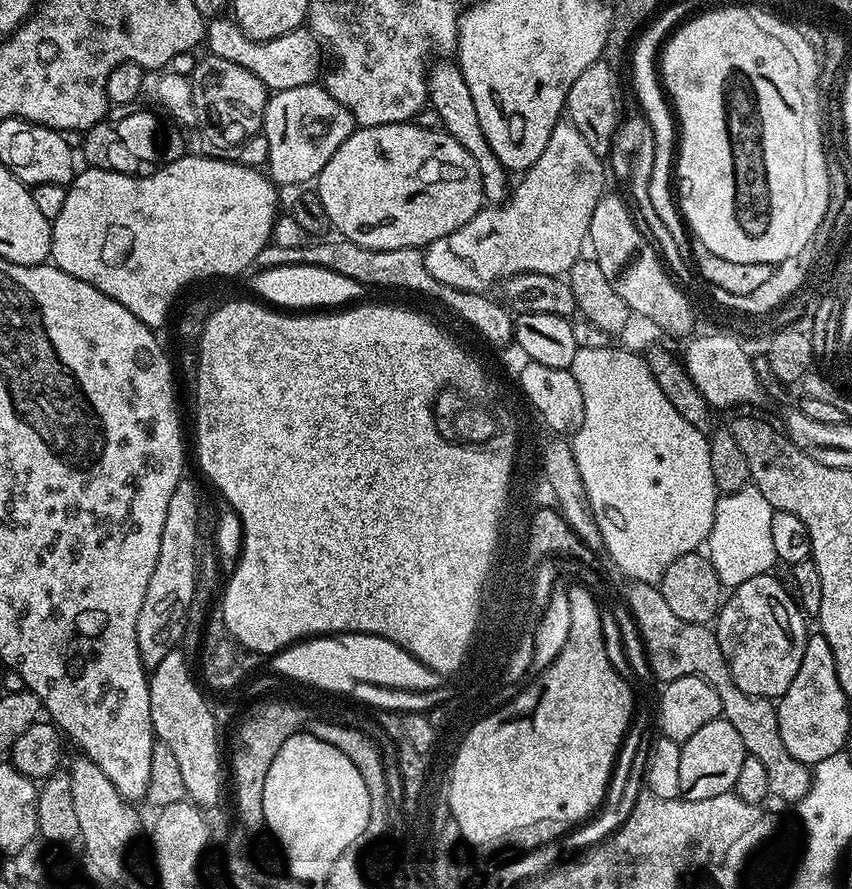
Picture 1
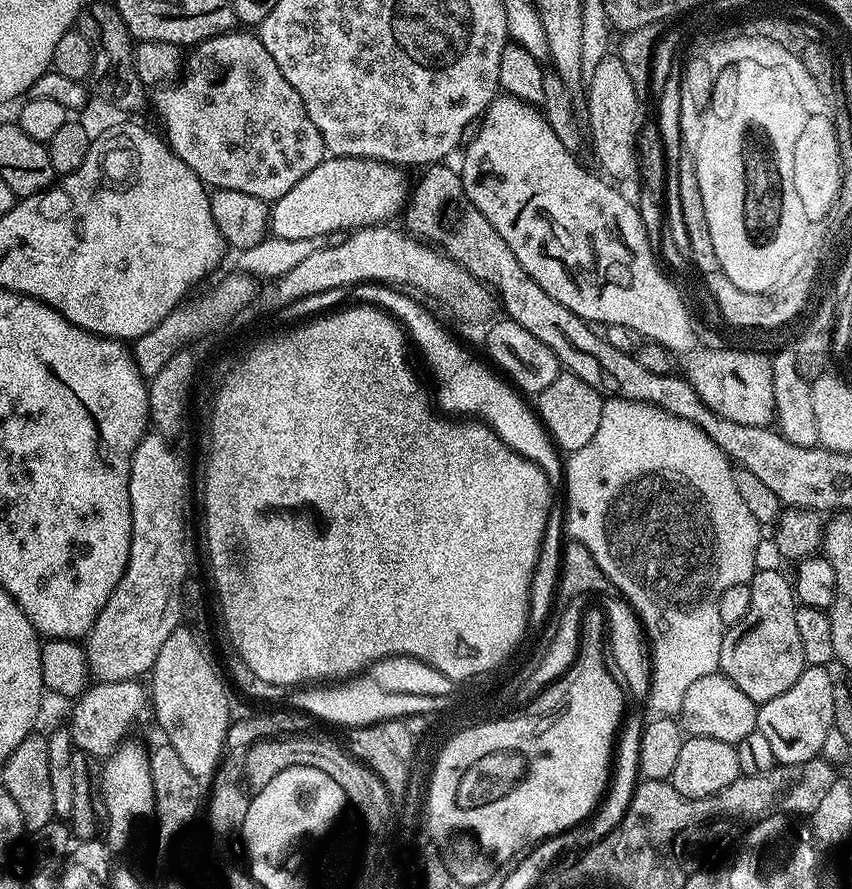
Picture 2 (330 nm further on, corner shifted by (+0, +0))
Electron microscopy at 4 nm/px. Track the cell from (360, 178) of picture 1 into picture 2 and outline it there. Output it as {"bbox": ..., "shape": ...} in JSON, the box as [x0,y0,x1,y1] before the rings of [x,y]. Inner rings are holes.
{"bbox":[268,156,410,240],"shape":[[[332,156],[325,158],[302,182],[294,182],[282,198],[271,205],[268,226],[271,235],[277,240],[301,240],[302,238],[323,238],[334,230],[351,233],[357,228],[380,226],[391,216],[399,217],[410,195],[410,180],[404,177],[405,169],[394,164],[384,164],[380,160]]]}

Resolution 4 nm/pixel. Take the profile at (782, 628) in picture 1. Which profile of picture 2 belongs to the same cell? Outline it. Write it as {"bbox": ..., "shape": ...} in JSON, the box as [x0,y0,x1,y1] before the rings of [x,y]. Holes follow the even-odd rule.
{"bbox":[719,567,806,706],"shape":[[[761,567],[752,575],[749,588],[750,606],[745,617],[725,631],[719,671],[759,706],[790,690],[806,665],[794,622],[798,601],[793,581],[776,568]]]}

